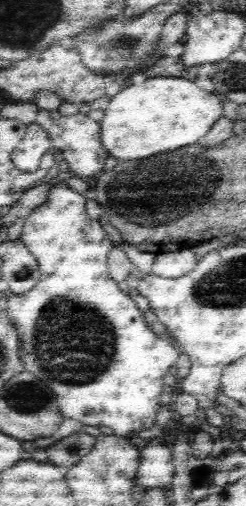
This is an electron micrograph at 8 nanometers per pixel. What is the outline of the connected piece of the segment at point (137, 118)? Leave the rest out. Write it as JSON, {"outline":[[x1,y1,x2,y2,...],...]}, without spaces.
{"outline":[[148,77,142,84,126,83,104,110,101,143,118,161,139,160,185,146,200,146,201,138,223,117,222,99,197,88,185,78]]}

